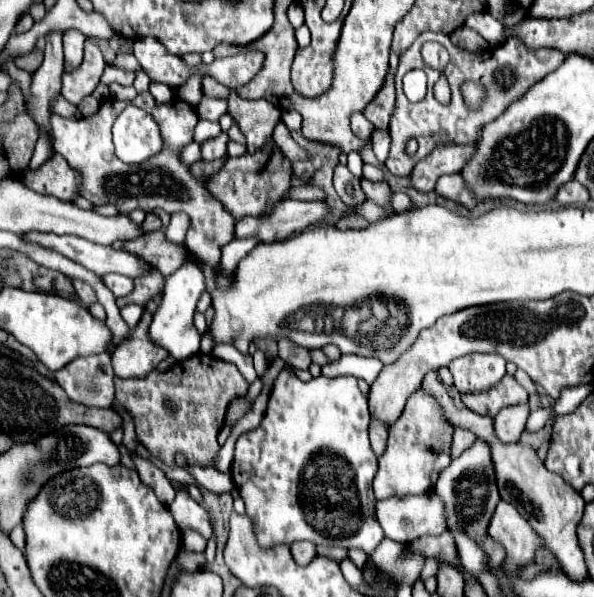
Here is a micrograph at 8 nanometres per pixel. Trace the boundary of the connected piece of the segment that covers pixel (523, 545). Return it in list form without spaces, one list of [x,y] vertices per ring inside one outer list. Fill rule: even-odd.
[[[500,501],[490,521],[488,535],[500,541],[506,549],[506,567],[516,575],[522,565],[534,559],[536,547],[544,545],[540,535],[522,519],[514,505]]]

